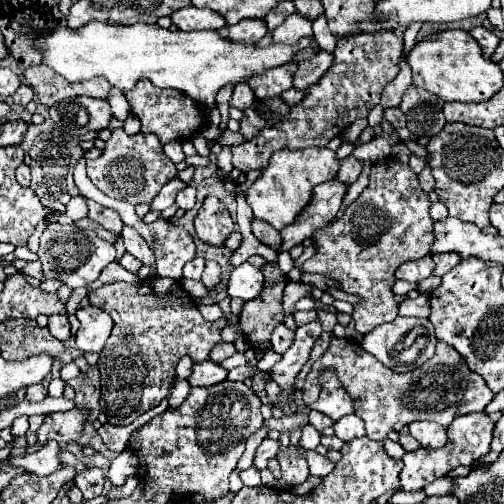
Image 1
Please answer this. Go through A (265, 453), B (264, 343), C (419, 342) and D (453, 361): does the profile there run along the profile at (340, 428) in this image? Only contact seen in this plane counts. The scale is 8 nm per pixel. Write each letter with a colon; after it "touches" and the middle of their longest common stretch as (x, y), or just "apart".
A: apart
B: apart
C: apart
D: touches (362, 420)

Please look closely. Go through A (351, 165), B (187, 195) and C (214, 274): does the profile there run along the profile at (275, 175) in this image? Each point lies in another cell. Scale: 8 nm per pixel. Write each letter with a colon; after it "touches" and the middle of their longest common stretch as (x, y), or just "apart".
A: touches (339, 168)
B: apart
C: apart

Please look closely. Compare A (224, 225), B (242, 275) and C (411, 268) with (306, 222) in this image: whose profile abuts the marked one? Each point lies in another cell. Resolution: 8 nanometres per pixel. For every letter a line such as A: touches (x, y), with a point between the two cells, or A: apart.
A: apart
B: apart
C: apart

